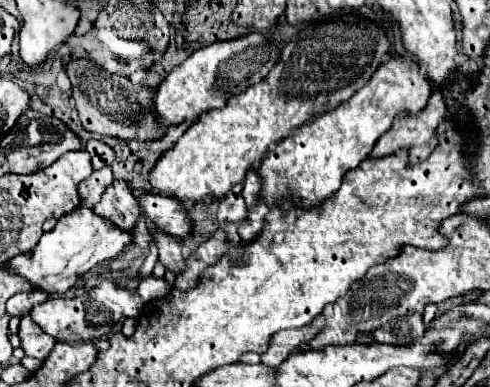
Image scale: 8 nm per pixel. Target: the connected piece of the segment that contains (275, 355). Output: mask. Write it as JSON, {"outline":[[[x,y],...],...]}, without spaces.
{"outline":[[[316,315],[308,325],[300,327],[300,329],[286,329],[286,331],[278,331],[272,335],[268,351],[262,353],[262,365],[266,367],[278,367],[282,361],[288,359],[290,353],[298,351],[302,345],[308,345],[308,341],[312,341],[322,329],[324,329],[324,317]]]}

